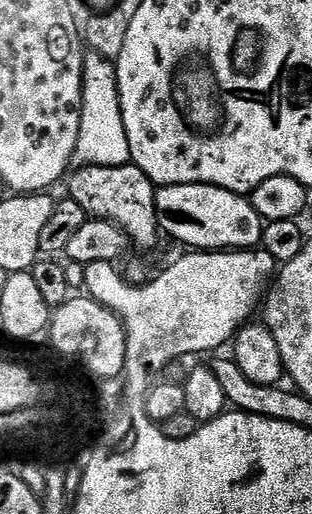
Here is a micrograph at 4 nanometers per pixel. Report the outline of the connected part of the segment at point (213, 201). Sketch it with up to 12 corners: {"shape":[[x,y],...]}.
{"shape":[[160,186],[159,229],[197,251],[249,250],[265,223],[241,193]]}

